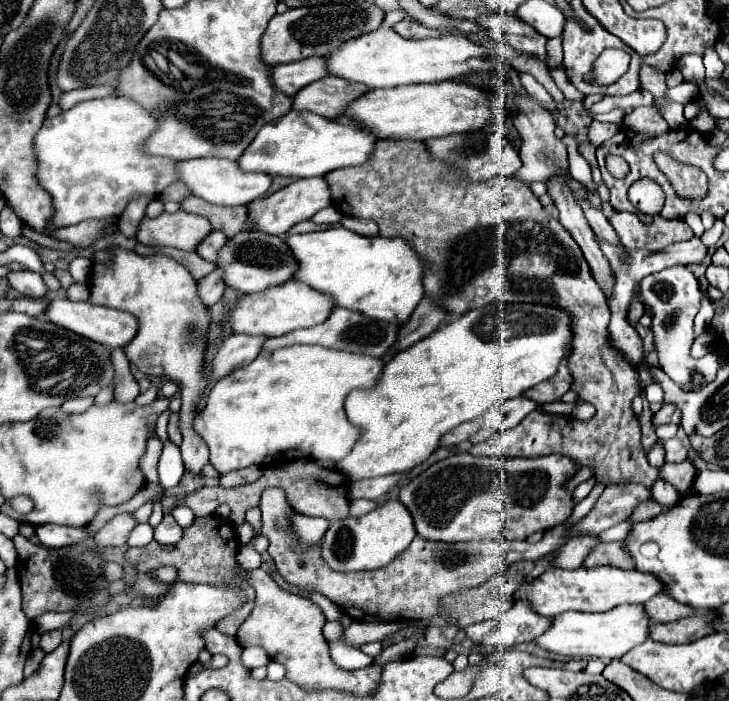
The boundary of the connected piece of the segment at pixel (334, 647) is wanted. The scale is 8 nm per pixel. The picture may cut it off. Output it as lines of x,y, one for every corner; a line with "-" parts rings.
339,636
335,642
329,642
329,652
331,652
333,662
337,666
341,666
343,670
357,670
357,668
365,668
365,666
373,664
371,656
363,654
355,646
347,646
343,636

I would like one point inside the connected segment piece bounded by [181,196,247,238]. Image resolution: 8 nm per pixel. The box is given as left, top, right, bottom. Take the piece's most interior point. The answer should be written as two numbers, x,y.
230,219

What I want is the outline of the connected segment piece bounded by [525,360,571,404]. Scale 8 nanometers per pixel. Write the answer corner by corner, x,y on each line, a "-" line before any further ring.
563,360
559,372
553,378
533,386
529,392
525,392
525,396
539,404
547,404
547,402
557,402
569,388
571,388
571,372
567,370
567,360

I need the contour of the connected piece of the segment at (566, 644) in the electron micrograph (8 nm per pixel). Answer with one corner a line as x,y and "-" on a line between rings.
623,604
615,610
601,612
601,614
585,614
585,612
563,612
555,616
553,626
541,634
535,642
537,646
559,654
559,656
571,656
571,658
621,658
625,652
629,652
633,646
647,640
649,620
643,604

